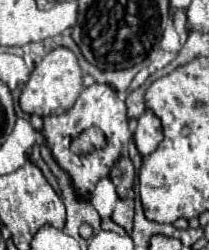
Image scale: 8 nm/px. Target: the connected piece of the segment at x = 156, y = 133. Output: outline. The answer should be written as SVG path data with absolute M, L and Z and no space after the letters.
M146 110L138 118L138 126L136 126L136 132L134 132L134 142L136 142L136 148L142 156L150 156L158 148L158 144L162 142L160 120L150 110Z

